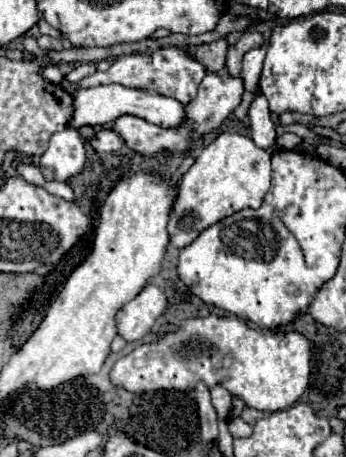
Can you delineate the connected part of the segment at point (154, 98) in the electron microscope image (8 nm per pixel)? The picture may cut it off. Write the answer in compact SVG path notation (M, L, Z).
M104 84L104 86L96 86L96 88L78 90L74 94L74 112L70 118L70 126L74 126L74 128L104 126L104 124L114 122L116 118L120 118L124 114L144 118L144 120L158 124L158 126L164 126L164 128L178 126L180 122L184 122L184 106L180 102L176 102L174 98L168 98L168 96L162 96L156 92L148 92L148 90L126 88L122 84Z

